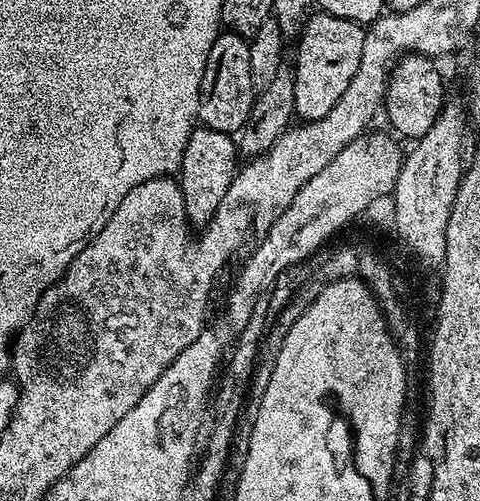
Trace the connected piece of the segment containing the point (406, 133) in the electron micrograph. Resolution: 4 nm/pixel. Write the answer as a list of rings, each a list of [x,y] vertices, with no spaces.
[[[403,54],[395,62],[390,79],[386,82],[384,115],[386,111],[391,125],[395,127],[393,130],[403,140],[420,140],[428,133],[428,129],[432,128],[436,117],[442,112],[442,104],[447,98],[446,87],[442,84],[442,71],[434,63],[437,62],[428,55]]]

